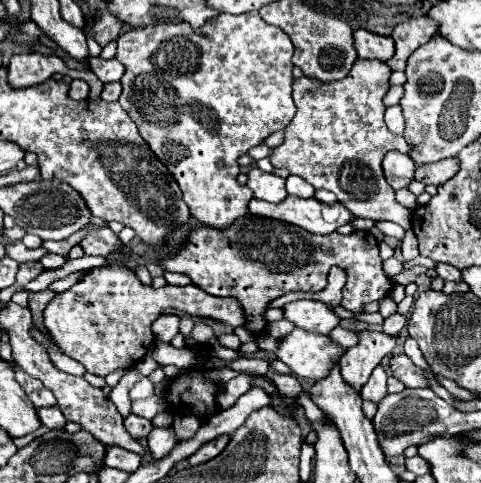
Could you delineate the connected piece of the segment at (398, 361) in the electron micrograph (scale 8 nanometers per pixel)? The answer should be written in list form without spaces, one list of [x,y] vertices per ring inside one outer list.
[[[397,354],[391,358],[391,372],[397,380],[401,380],[407,388],[425,388],[427,380],[423,370],[417,368],[407,354]]]

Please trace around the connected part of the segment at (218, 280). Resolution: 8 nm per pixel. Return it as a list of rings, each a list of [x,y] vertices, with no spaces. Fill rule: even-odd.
[[[253,214],[235,220],[235,224],[231,224],[225,230],[209,228],[205,224],[195,226],[191,230],[189,238],[183,242],[183,246],[177,252],[173,252],[171,256],[167,256],[161,264],[167,272],[187,274],[195,286],[199,286],[201,290],[205,290],[211,296],[237,298],[245,312],[245,328],[255,336],[267,334],[265,310],[269,308],[271,300],[275,300],[283,294],[295,292],[295,290],[305,290],[305,292],[307,290],[311,290],[311,292],[323,290],[327,286],[327,274],[333,266],[343,268],[347,274],[347,284],[343,288],[343,308],[347,308],[351,312],[361,312],[363,304],[381,300],[393,290],[393,280],[389,278],[389,282],[387,282],[387,274],[383,272],[383,260],[379,256],[379,244],[371,232],[357,230],[347,236],[343,236],[339,232],[333,232],[331,236],[315,236],[315,234],[295,228],[287,222],[279,222],[273,218],[261,218],[261,216],[253,216]]]

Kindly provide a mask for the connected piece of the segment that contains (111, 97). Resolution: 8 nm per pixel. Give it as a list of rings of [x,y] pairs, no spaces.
[[[119,82],[105,84],[105,90],[103,90],[103,94],[101,94],[101,98],[103,98],[105,102],[115,102],[115,100],[119,100],[119,96],[121,96],[121,84],[119,84]]]

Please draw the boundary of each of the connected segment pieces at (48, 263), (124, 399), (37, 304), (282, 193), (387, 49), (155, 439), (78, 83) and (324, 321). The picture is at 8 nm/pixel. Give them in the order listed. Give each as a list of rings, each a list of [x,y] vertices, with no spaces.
[[[47,254],[45,258],[41,258],[41,264],[43,264],[47,270],[57,270],[57,268],[61,268],[65,262],[67,262],[67,258],[65,258],[65,256],[57,256],[57,254]]]
[[[129,370],[121,380],[119,380],[119,384],[111,390],[111,394],[109,394],[109,398],[113,400],[113,404],[117,406],[117,410],[123,414],[123,416],[127,416],[127,414],[131,414],[131,400],[129,400],[129,390],[131,390],[131,386],[139,380],[139,372],[137,370]]]
[[[45,288],[43,292],[37,292],[37,294],[29,294],[29,310],[31,310],[31,314],[33,314],[33,318],[35,318],[37,326],[39,326],[39,330],[43,330],[43,326],[41,326],[43,310],[45,310],[45,306],[49,304],[49,300],[51,300],[53,296],[55,296],[55,292],[53,292],[51,288]]]
[[[257,166],[251,168],[247,186],[255,192],[255,198],[259,198],[259,200],[279,204],[279,202],[283,202],[287,198],[285,178],[279,178],[275,174],[267,174],[267,172],[259,170]]]
[[[355,30],[355,50],[363,60],[387,62],[395,54],[395,44],[391,36],[379,36],[367,30]]]
[[[155,428],[149,432],[147,436],[147,442],[149,442],[149,450],[151,450],[151,456],[153,460],[159,460],[163,456],[167,456],[167,452],[177,444],[177,436],[173,432],[173,428]]]
[[[73,80],[69,86],[69,96],[73,100],[85,100],[89,96],[89,86],[83,80]]]
[[[297,300],[283,306],[283,310],[285,310],[287,320],[295,322],[297,328],[303,328],[309,332],[329,334],[341,322],[341,318],[333,312],[333,308],[323,302]]]

